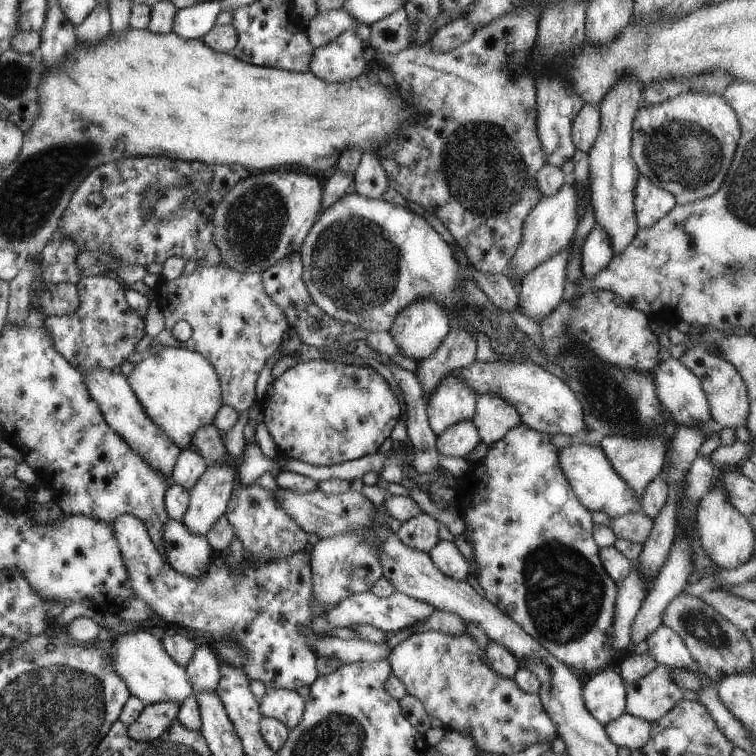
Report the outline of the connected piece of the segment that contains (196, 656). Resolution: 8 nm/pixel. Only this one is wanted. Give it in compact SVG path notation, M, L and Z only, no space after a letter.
M197 646L184 667L194 693L214 691L220 678L218 669L218 658L207 646Z

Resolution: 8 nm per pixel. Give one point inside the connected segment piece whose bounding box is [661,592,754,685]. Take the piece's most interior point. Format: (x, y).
(719, 649)

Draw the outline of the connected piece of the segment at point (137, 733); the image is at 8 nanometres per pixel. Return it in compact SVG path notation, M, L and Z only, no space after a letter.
M170 701L146 705L140 716L128 725L127 735L135 741L153 741L172 726L179 707Z

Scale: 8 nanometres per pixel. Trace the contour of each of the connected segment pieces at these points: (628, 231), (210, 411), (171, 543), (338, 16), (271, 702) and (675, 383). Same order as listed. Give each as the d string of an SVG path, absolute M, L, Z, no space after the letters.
M625 78L615 90L611 90L597 106L600 118L597 137L589 157L588 194L594 211L595 223L600 225L610 237L612 253L621 251L636 234L634 218L634 187L640 178L630 156L630 133L635 112L641 106L642 94L634 79Z
M163 347L155 354L145 355L126 377L135 399L146 418L179 451L190 447L193 432L212 423L222 404L220 388L213 368L199 353L182 347Z
M169 518L163 523L161 541L166 562L184 576L199 577L215 554L205 536L193 534L180 521Z
M342 9L331 11L318 11L307 21L305 37L310 46L315 49L323 44L329 43L341 32L358 26L358 23L351 19Z
M271 687L258 700L261 717L270 717L281 722L291 731L304 712L303 698L297 692L280 687Z
M667 358L659 361L657 370L653 376L653 385L658 402L670 412L673 423L679 425L697 425L704 433L704 438L708 438L713 432L722 430L710 416L710 411L701 389L699 380L678 360Z

